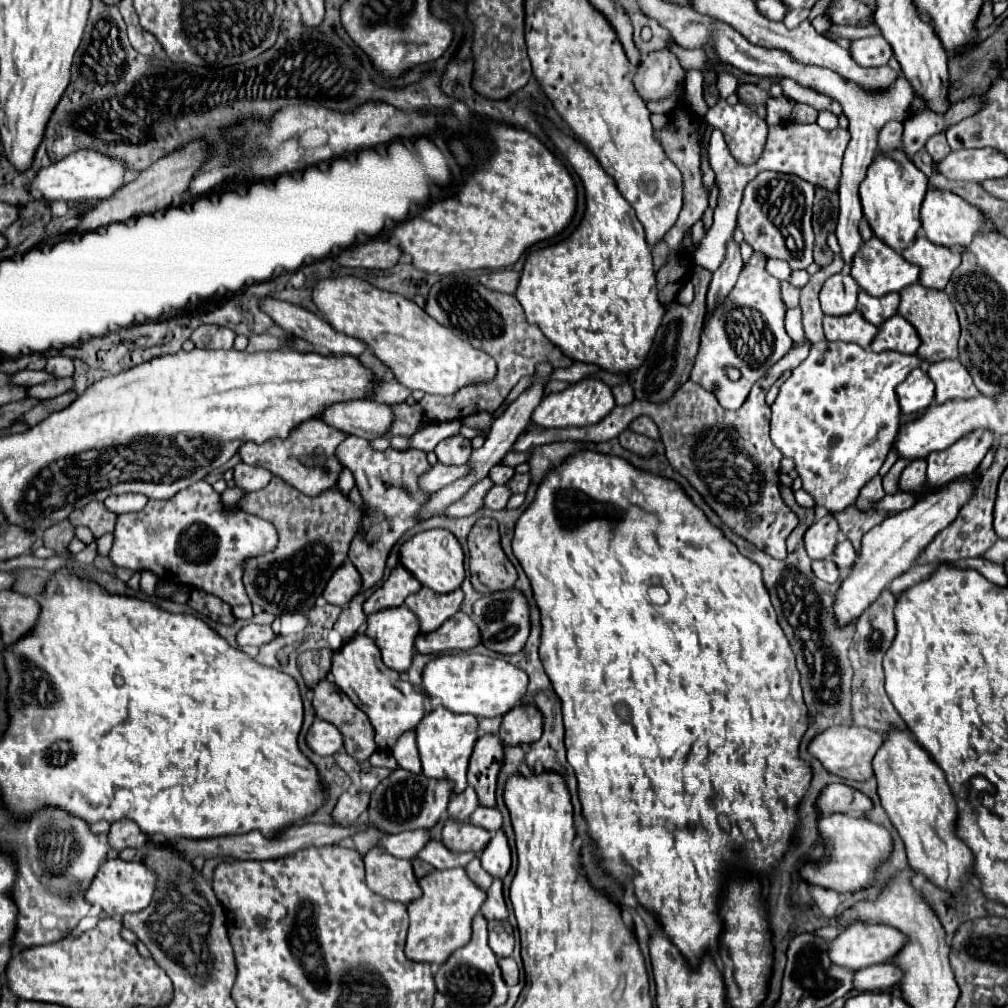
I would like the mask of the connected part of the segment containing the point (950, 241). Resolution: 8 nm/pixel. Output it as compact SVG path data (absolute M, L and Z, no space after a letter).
M927 191L923 207L921 207L921 221L923 221L923 229L925 235L931 243L943 245L943 247L965 247L973 241L975 233L991 233L997 231L995 223L983 215L983 211L971 203L967 203L965 199L961 199L959 195L955 195L953 191Z

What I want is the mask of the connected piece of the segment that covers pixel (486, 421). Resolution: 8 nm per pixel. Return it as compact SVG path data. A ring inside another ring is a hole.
M477 413L473 417L461 419L461 425L477 429L477 431L483 431L483 433L489 433L489 429L493 425L493 413Z

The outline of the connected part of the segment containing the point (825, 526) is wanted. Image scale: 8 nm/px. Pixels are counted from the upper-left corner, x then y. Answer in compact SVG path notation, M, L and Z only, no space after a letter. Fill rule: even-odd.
M827 513L825 517L817 519L805 533L805 551L811 559L827 559L831 557L835 545L837 545L837 533L839 533L839 523L837 519Z

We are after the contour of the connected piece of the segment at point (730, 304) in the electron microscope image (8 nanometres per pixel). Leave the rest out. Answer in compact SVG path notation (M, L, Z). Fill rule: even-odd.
M763 253L751 255L737 279L737 285L731 289L729 297L713 309L701 333L701 345L697 361L691 369L691 381L713 391L725 409L739 409L745 403L753 383L795 345L785 331L787 305L781 299L781 281L769 275L765 265L767 257ZM725 367L737 367L741 371L741 379L731 381Z

